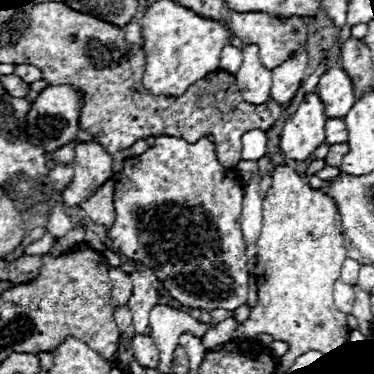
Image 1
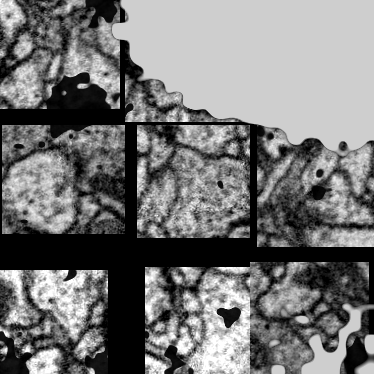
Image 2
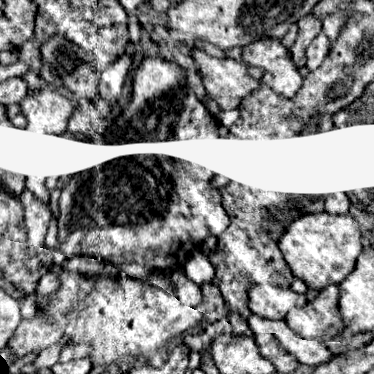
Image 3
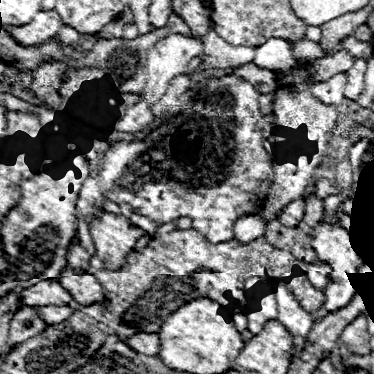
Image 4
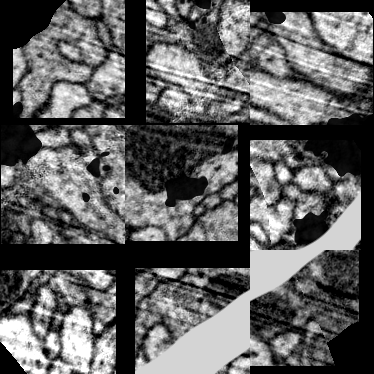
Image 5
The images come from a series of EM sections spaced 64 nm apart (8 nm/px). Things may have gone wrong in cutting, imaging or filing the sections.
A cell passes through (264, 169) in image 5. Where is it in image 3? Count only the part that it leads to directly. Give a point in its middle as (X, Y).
(227, 79)

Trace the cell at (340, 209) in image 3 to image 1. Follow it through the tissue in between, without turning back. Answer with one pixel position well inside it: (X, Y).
(135, 36)

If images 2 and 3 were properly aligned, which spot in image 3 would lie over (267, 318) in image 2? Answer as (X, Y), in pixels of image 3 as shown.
(298, 83)

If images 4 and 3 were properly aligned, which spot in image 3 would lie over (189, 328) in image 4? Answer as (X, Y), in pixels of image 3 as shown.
(313, 243)

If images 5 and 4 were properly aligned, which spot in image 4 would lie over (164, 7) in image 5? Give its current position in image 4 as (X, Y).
(149, 9)

